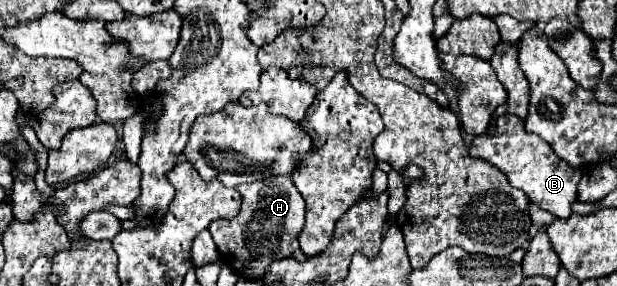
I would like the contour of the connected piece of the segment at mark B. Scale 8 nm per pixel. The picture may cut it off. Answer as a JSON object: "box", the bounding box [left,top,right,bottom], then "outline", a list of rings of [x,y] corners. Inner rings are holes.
{"box":[469,113,581,219],"outline":[[[509,113],[499,115],[495,119],[495,131],[473,137],[469,153],[473,157],[493,163],[499,171],[507,175],[513,187],[523,189],[533,203],[537,203],[541,209],[545,209],[553,217],[567,219],[573,213],[571,205],[577,199],[581,169],[569,167],[563,159],[557,159],[549,143],[545,143],[543,139],[537,139],[537,135],[529,135],[525,131],[525,123],[517,115],[509,115]]]}

